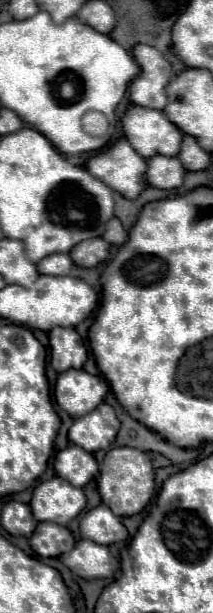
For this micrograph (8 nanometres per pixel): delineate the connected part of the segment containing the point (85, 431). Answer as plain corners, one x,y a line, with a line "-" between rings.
102,402
98,408
74,420
68,438
86,452
108,450
120,430
120,422
110,404

